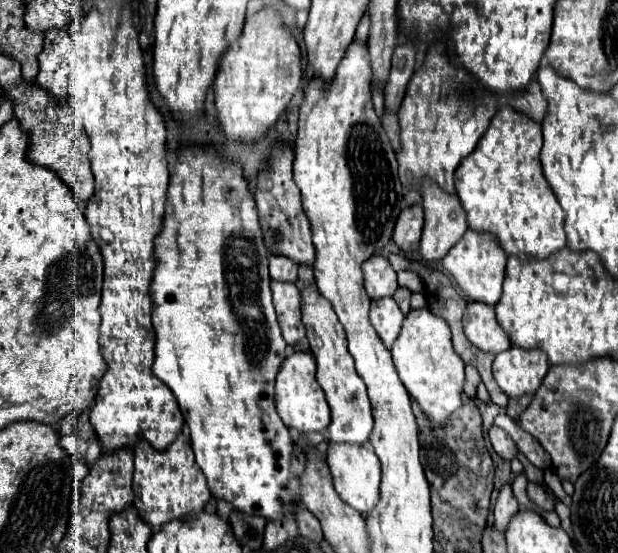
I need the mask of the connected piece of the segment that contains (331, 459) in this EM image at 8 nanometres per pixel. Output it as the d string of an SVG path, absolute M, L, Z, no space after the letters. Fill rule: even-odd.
M329 443L327 449L327 465L333 475L333 485L339 497L349 503L359 513L367 513L375 507L379 499L379 481L381 481L381 467L377 455L371 451L369 445L353 445L353 443Z

